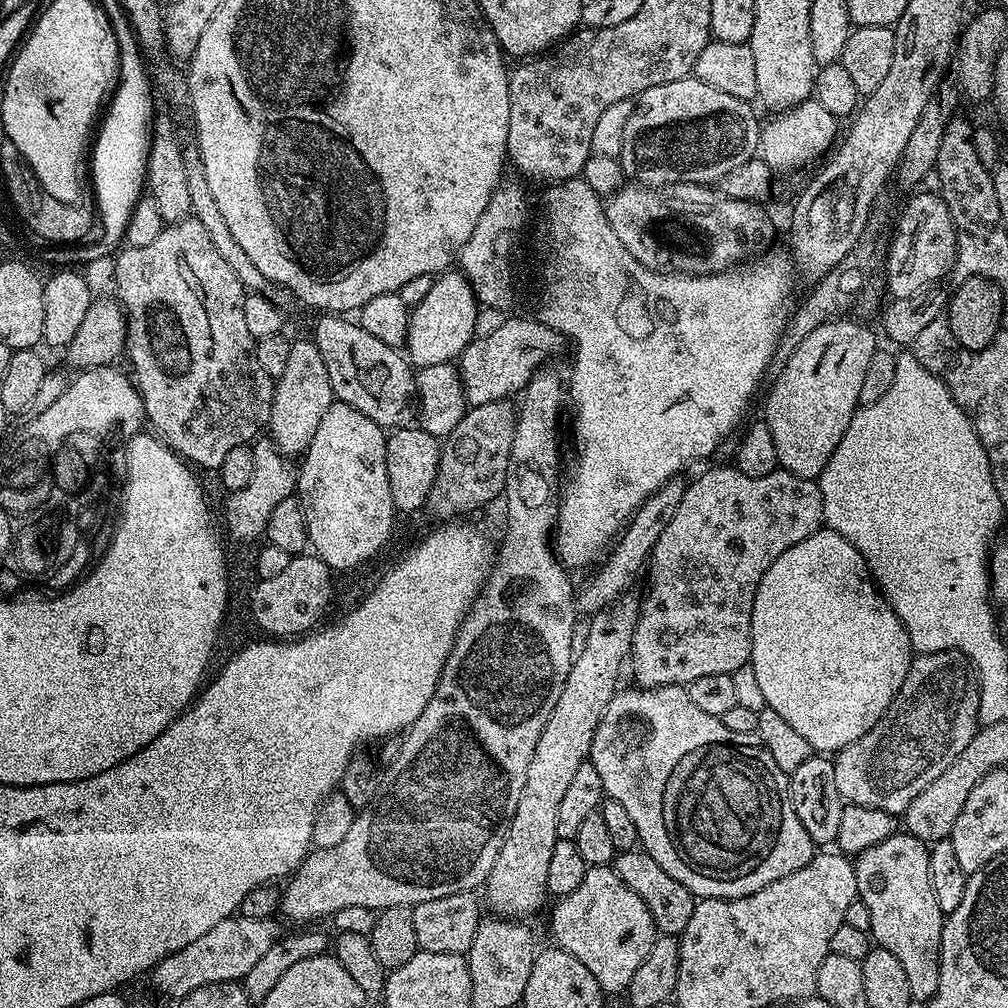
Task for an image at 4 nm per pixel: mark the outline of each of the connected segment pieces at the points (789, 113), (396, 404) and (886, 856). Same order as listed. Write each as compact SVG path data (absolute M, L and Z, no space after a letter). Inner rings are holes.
M806 99L800 104L795 104L793 108L777 111L773 116L776 116L773 120L765 119L760 129L758 156L777 173L800 168L803 164L812 164L816 159L819 161L825 154L833 151L838 140L838 134L836 138L838 117L830 114L830 110L825 110L816 99Z
M324 314L319 318L312 341L326 362L333 397L361 411L385 430L407 427L413 421L417 401L416 375L408 358L399 349L362 330L358 322L350 322L349 317Z
M897 834L886 838L878 846L870 846L870 850L855 857L856 895L870 910L870 936L879 947L890 950L898 962L902 962L902 970L906 973L906 982L910 985L913 1001L927 1002L934 998L938 990L938 974L940 973L940 935L944 929L946 913L938 910L938 898L934 898L934 886L930 886L929 845L916 836Z

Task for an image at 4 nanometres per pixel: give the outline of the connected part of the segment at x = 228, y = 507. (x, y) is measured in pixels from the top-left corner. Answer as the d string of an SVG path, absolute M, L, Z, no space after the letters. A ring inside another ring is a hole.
M257 439L251 449L254 454L254 475L250 478L249 485L242 490L227 493L228 501L224 504L224 524L236 540L261 539L270 522L270 514L274 514L278 502L282 502L282 498L290 498L296 492L297 469L288 465L291 463L284 453L278 451L273 440Z

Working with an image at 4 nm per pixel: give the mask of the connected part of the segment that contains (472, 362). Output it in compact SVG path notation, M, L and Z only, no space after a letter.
M520 316L502 321L493 332L483 336L484 333L472 340L458 358L464 399L472 406L496 403L523 393L532 375L551 361L548 359L556 348L556 336L546 325L536 320L523 320Z

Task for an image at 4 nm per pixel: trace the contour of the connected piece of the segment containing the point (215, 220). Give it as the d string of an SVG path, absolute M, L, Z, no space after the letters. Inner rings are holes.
M188 140L183 143L182 162L185 163L186 178L189 183L192 208L191 215L202 222L202 226L206 227L206 232L209 234L214 248L218 251L218 254L225 259L226 264L234 270L234 274L237 274L239 281L242 282L245 289L249 293L260 295L268 301L272 301L272 303L278 306L283 312L289 310L288 308L293 305L296 306L298 301L293 292L288 288L281 288L274 281L266 278L266 276L254 266L254 262L247 257L246 250L242 250L242 246L235 241L234 234L230 232L230 226L226 226L226 218L224 218L219 211L219 205L218 202L215 201L214 194L210 194L210 186L207 185L206 170L202 166L201 150L194 140Z

